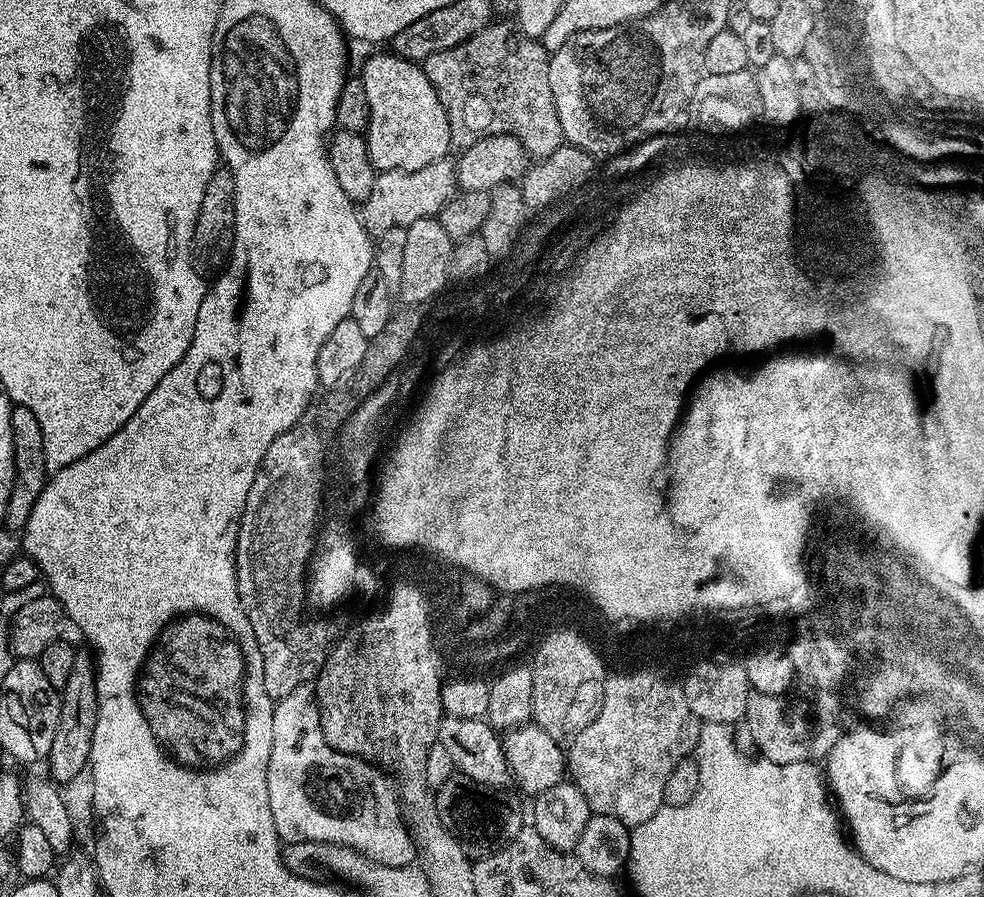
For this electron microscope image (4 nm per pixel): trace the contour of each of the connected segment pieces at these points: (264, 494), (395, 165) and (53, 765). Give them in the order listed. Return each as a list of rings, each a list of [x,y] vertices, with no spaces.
[[[297,426],[278,434],[262,458],[246,498],[246,506],[236,526],[236,585],[240,603],[248,614],[258,650],[262,652],[264,689],[273,702],[290,690],[308,684],[324,667],[338,631],[328,620],[308,620],[306,609],[306,573],[312,557],[311,529],[319,487],[319,448],[306,426]]]
[[[388,50],[376,52],[365,62],[358,79],[366,92],[368,124],[362,137],[373,168],[413,172],[447,153],[448,115],[417,61],[403,60]]]
[[[83,650],[77,651],[74,658],[74,670],[66,681],[66,686],[59,689],[58,730],[54,730],[54,742],[50,742],[50,750],[46,757],[49,772],[47,772],[47,775],[60,786],[70,783],[83,768],[85,771],[89,767],[90,742],[94,738],[94,722],[98,716],[98,700],[96,698],[94,660],[87,651],[85,652]]]

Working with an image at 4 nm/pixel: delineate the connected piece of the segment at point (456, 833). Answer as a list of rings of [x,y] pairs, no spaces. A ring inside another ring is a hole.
[[[461,774],[452,775],[434,792],[436,813],[450,835],[464,847],[469,860],[475,862],[492,856],[516,839],[526,827],[526,808],[507,787],[483,785]]]

